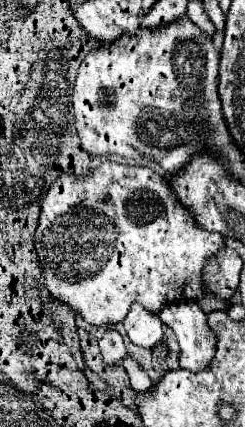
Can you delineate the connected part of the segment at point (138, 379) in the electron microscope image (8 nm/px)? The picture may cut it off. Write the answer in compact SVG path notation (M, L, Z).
M126 354L122 366L126 368L126 372L128 372L128 376L130 376L130 386L132 386L134 390L144 392L144 390L152 388L152 380L150 380L150 376L148 376L146 370L132 358L132 354Z

